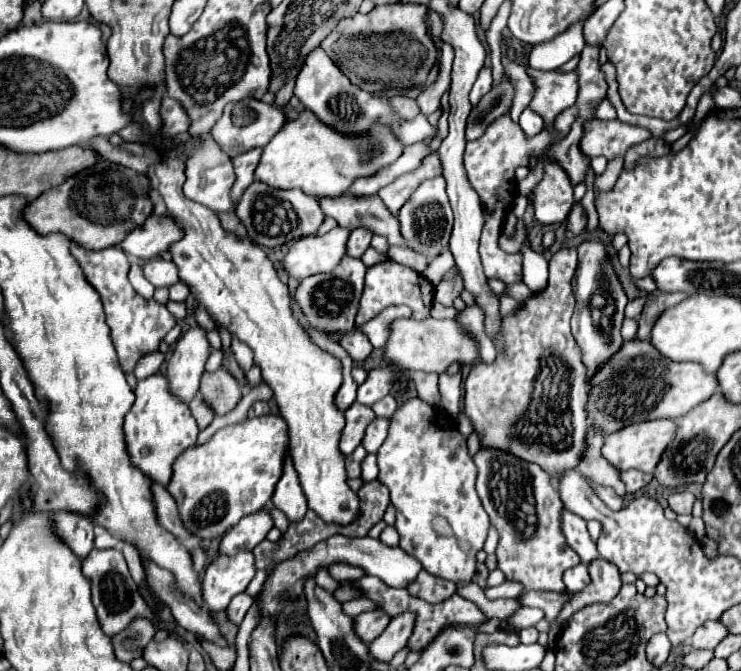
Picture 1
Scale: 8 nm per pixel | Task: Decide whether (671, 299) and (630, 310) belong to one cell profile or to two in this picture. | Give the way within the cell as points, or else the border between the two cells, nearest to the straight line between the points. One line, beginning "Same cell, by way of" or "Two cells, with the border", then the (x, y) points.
Two cells, with the border (638, 320), (641, 316), (646, 300), (648, 299), (647, 295)

